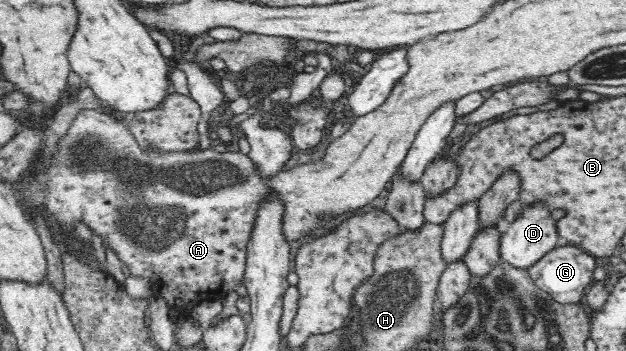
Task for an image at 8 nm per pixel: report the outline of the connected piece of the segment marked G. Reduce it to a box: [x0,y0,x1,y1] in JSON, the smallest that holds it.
[527,245,598,303]

